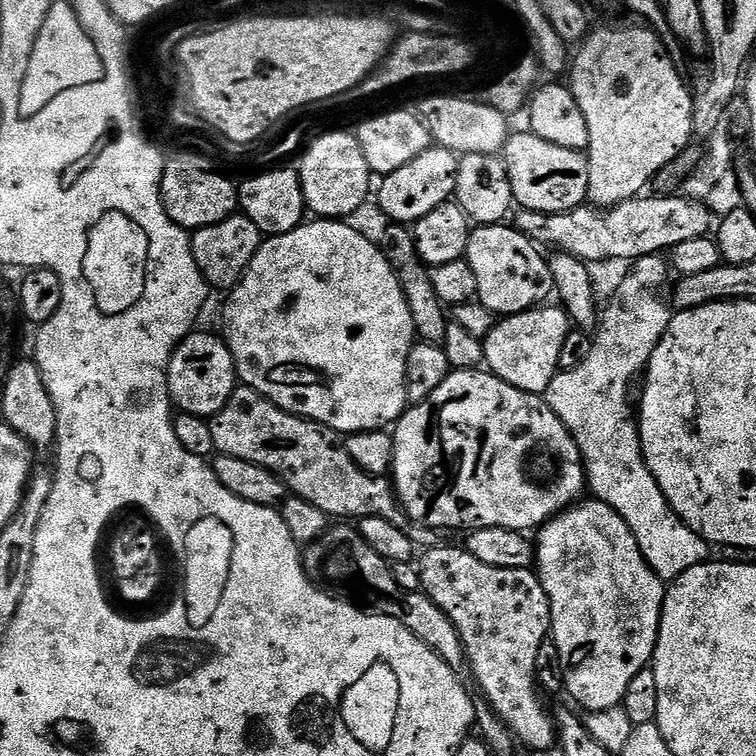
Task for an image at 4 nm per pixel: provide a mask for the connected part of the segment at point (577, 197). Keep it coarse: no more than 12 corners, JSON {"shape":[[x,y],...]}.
{"shape":[[531,130],[504,143],[513,201],[556,216],[588,200],[583,151]]}

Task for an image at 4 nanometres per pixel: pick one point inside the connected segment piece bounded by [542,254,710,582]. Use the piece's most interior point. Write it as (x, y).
(594, 401)

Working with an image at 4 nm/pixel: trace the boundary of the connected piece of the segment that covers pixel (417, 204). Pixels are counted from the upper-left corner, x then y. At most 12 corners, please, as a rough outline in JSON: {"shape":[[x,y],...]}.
{"shape":[[427,148],[380,184],[392,224],[415,226],[453,199],[457,153]]}

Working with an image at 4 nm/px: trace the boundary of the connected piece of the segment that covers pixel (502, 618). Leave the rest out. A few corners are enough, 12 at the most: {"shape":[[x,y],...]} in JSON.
{"shape":[[419,557],[483,699],[528,748],[558,744],[536,683],[552,611],[532,568]]}

